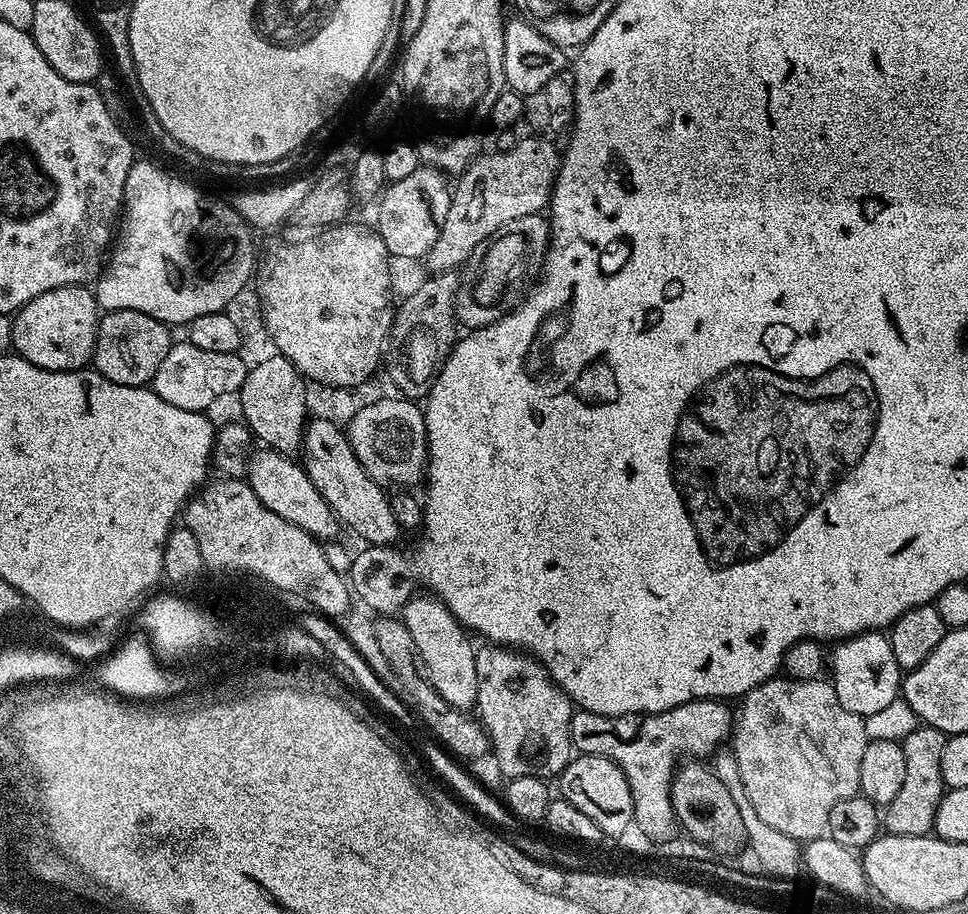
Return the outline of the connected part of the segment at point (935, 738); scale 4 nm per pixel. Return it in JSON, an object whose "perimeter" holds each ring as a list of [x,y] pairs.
{"perimeter":[[[918,726],[902,742],[906,754],[906,782],[902,782],[902,790],[898,790],[894,802],[886,806],[882,816],[883,827],[891,835],[926,836],[935,829],[938,806],[946,795],[942,778],[942,750],[947,741],[948,736],[942,730]]]}

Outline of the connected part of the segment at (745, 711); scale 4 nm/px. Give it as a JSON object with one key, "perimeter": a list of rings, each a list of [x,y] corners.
{"perimeter":[[[824,678],[780,679],[768,680],[744,695],[740,716],[738,712],[730,733],[730,747],[736,755],[742,786],[746,786],[746,795],[754,810],[758,810],[758,818],[790,838],[807,842],[827,833],[830,810],[838,802],[846,802],[846,798],[859,793],[862,754],[866,754],[869,739],[864,717],[842,706],[832,682]]]}

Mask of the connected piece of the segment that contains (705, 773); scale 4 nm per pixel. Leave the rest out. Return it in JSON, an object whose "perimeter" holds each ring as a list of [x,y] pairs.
{"perimeter":[[[690,758],[677,767],[671,784],[671,804],[679,827],[681,824],[694,841],[714,848],[720,854],[728,854],[743,843],[745,823],[738,806],[715,769],[707,763]]]}

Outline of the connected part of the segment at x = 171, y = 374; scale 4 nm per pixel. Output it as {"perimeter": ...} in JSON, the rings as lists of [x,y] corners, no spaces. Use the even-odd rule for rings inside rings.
{"perimeter":[[[176,342],[170,354],[162,358],[162,366],[158,366],[150,387],[158,394],[158,398],[162,398],[162,402],[170,406],[191,412],[204,412],[227,392],[239,393],[248,370],[242,356],[237,353],[218,354],[214,350],[198,350],[198,346],[187,342]]]}

